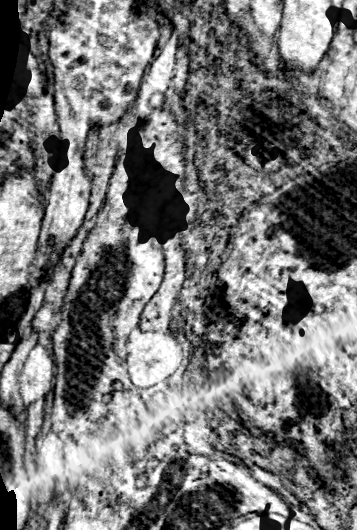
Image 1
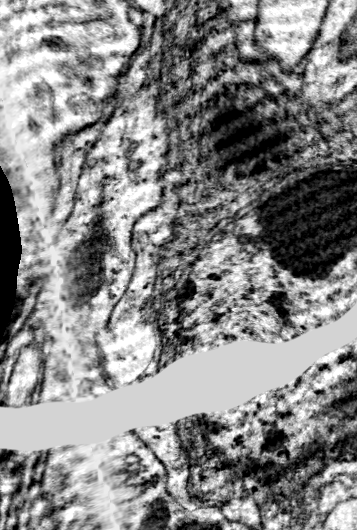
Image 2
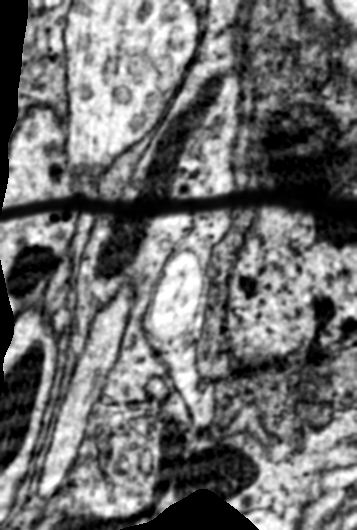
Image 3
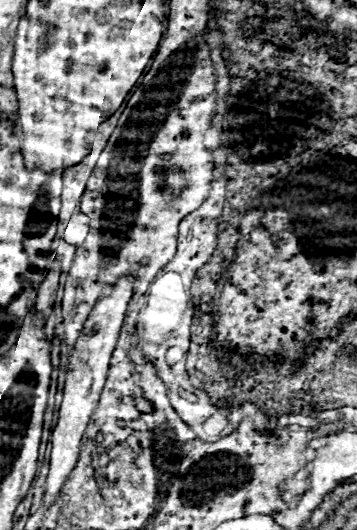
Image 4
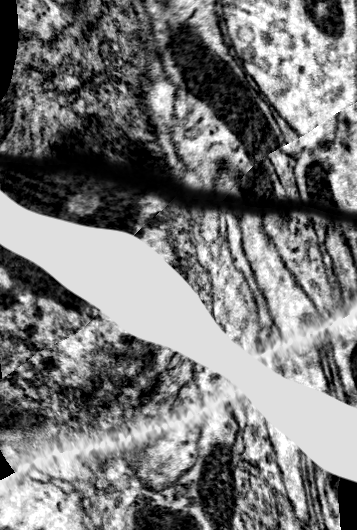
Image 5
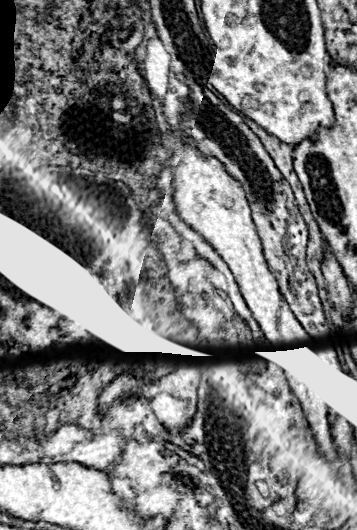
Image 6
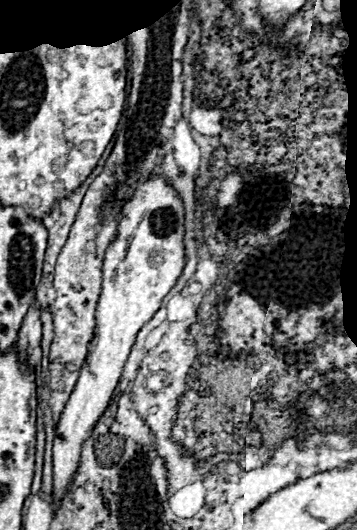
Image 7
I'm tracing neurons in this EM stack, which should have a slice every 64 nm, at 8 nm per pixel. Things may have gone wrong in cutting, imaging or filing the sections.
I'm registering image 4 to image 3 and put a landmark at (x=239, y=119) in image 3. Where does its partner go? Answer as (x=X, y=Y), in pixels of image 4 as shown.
(x=207, y=99)

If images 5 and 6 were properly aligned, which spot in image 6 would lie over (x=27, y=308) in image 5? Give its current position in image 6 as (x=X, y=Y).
(x=14, y=319)

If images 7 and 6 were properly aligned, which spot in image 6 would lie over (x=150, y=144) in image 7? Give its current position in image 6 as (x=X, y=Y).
(x=185, y=56)

